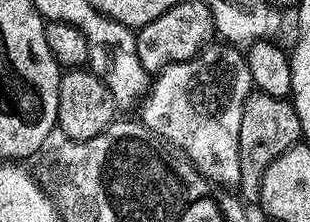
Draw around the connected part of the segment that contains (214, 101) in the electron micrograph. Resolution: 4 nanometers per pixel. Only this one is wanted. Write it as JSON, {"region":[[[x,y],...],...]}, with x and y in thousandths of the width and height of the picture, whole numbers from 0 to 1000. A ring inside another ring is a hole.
{"region":[[[739,194],[700,198],[677,198],[671,221],[613,275],[545,293],[526,324],[503,333],[452,477],[448,541],[535,658],[561,653],[574,671],[568,685],[690,838],[765,842],[777,829],[771,554],[819,378],[787,234]]]}

